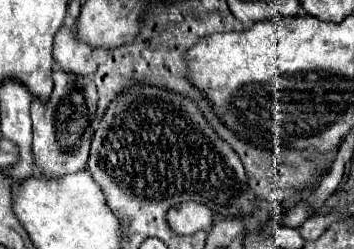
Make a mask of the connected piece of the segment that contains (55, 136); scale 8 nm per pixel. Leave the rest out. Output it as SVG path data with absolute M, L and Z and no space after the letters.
M53 71L53 93L47 103L33 99L33 155L35 167L43 177L61 177L65 173L77 173L87 169L89 147L97 121L97 89L87 77L67 77L67 73Z

